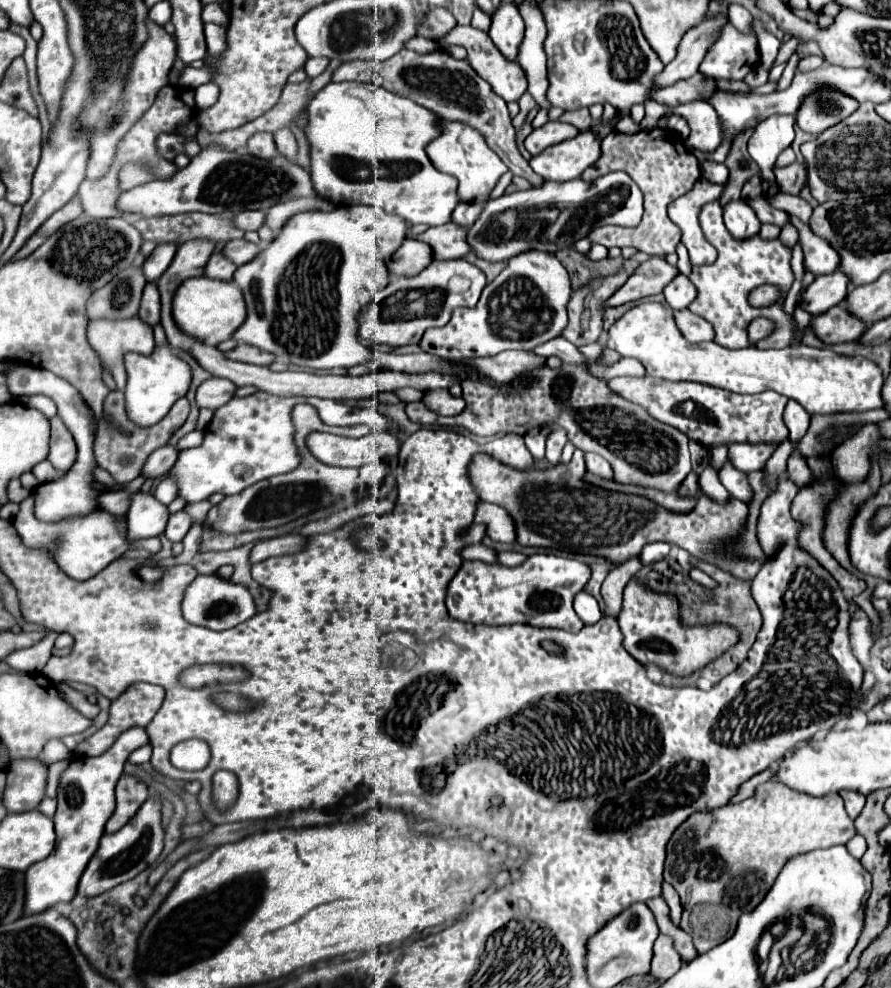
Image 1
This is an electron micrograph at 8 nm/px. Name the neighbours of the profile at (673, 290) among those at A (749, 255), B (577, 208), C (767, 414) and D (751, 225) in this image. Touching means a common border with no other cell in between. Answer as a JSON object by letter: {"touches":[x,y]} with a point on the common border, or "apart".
{"A":{"touches":[695,288]},"B":"apart","C":"apart","D":"apart"}

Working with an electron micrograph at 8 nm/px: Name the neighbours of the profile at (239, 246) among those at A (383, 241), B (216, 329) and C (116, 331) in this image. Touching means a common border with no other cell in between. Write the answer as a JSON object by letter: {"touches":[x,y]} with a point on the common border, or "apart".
{"A":{"touches":[254,258]},"B":"apart","C":"apart"}

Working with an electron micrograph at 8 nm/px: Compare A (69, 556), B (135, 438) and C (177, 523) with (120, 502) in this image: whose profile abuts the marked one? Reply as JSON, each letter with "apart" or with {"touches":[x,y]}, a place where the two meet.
{"A":{"touches":[112,515]},"B":{"touches":[133,479]},"C":"apart"}

